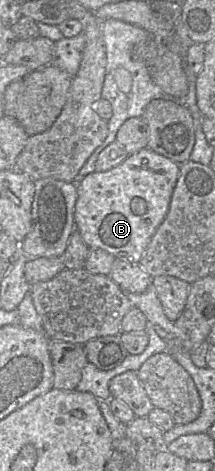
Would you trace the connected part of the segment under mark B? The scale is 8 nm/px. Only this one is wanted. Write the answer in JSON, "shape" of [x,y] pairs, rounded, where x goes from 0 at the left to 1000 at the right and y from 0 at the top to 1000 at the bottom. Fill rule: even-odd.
{"shape":[[[670,314],[502,363],[437,363],[372,376],[358,389],[349,486],[419,529],[479,529],[535,548],[647,561],[781,454],[833,369],[828,346]]]}

